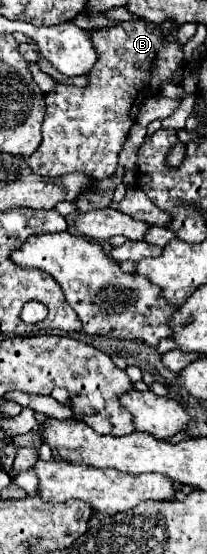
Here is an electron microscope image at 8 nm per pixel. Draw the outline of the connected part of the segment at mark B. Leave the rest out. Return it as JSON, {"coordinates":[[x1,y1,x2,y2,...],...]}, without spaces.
{"coordinates":[[135,19,135,21,129,21,129,23,117,23,117,25,111,27,111,29,95,29,95,31,93,31,93,45,95,45,95,49,97,49,97,63,93,65,93,69,91,69,89,75,87,75,87,77,89,77,89,85,87,85,85,89,79,89,79,87,69,87,69,85,57,83,55,91,49,93,49,95,45,95,47,113,45,113,45,121,43,121,43,141,41,141,41,145,39,145,39,149,37,149,31,157,25,157,25,163,27,163,37,175,45,175,45,177,57,177,57,175,75,173,75,171,87,173,93,181,103,181,103,179,111,177,111,175,117,171,117,155,119,155,119,151,121,151,121,147,123,147,123,143,125,143,125,137,127,137,131,125,137,121,139,107,141,107,147,99,159,95,161,83,171,81,173,73,183,67,183,59,181,59,183,53,181,53,181,45,175,43,175,33,177,33,177,25,175,25,173,21,165,21,165,23,161,23,161,25,155,25,155,23,145,21,145,19]]}

